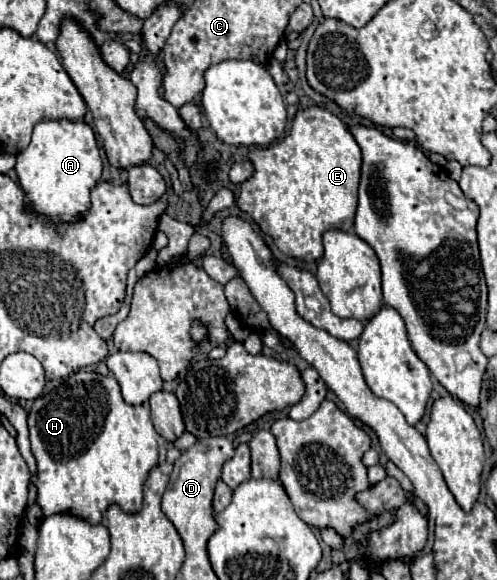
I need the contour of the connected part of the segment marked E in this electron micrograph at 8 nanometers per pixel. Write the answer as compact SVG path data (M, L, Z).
M322 107L298 109L292 129L288 137L276 141L268 147L260 147L250 151L248 159L254 163L254 175L242 183L238 205L246 211L258 227L268 233L276 247L300 261L318 261L322 257L322 235L330 229L350 231L354 225L354 213L358 205L358 181L360 181L360 165L362 153L358 143L354 141L348 127L330 111Z

